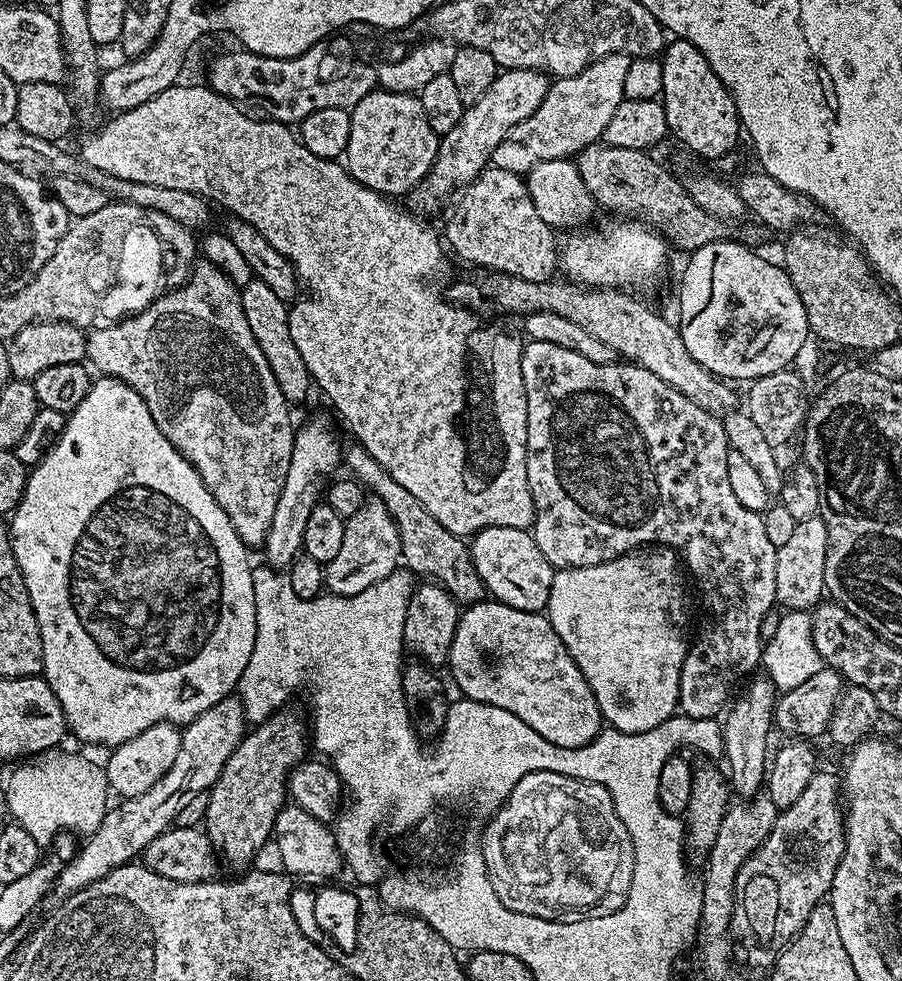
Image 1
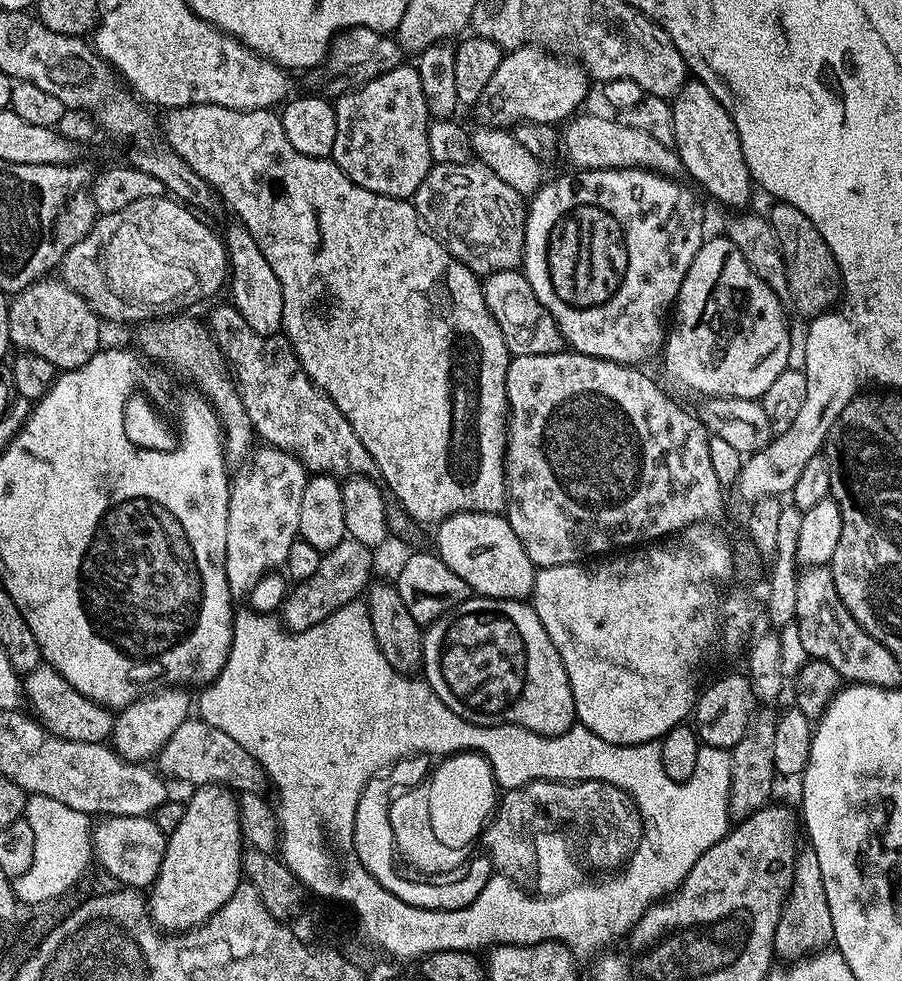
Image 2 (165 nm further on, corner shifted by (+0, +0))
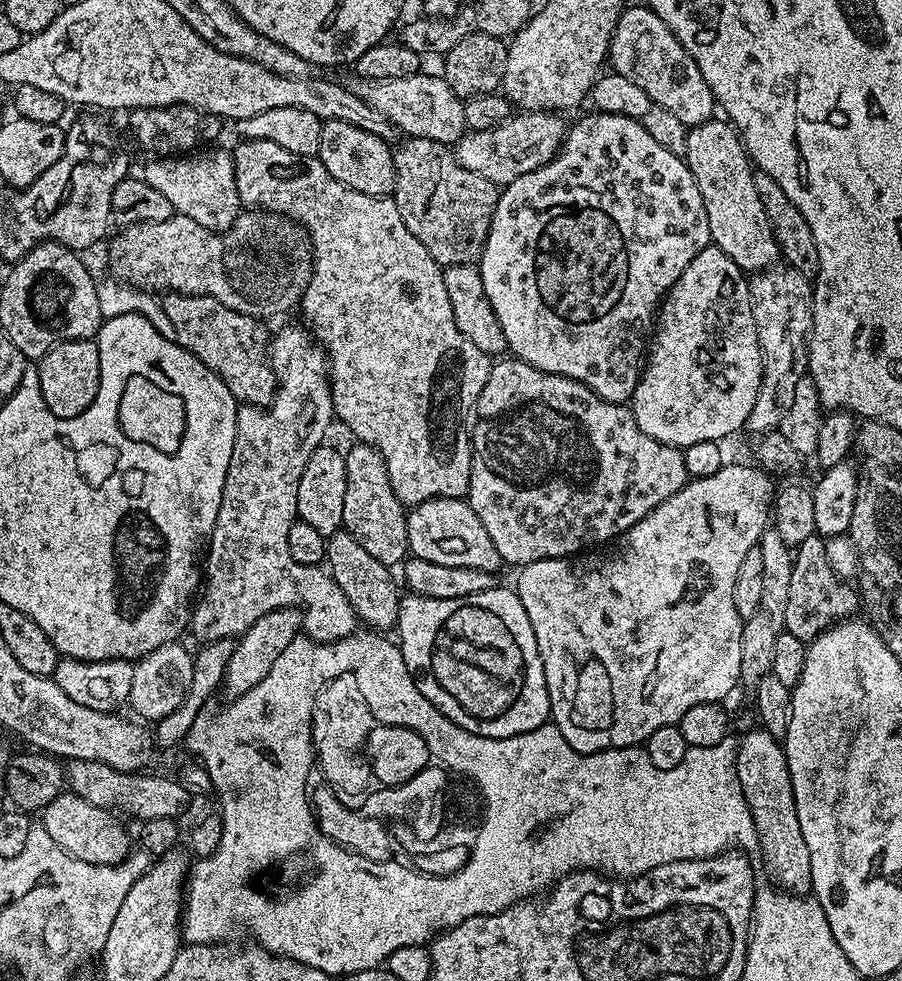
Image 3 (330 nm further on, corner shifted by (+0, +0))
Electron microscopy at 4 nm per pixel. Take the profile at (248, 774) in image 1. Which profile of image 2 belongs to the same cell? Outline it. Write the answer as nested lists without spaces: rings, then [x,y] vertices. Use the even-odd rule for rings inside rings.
[[[202,784],[184,804],[182,822],[167,837],[165,858],[150,887],[148,915],[168,934],[199,928],[240,889],[246,841],[240,830],[240,806],[233,789],[223,784]]]

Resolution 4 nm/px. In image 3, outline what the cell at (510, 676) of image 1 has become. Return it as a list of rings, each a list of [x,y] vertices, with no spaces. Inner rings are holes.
[[[493,586],[466,598],[445,600],[405,595],[400,602],[396,628],[400,632],[400,653],[418,690],[458,726],[479,736],[510,738],[549,723],[550,694],[546,690],[546,670],[542,670],[534,626],[530,626],[530,618],[526,618],[526,610],[511,587]]]

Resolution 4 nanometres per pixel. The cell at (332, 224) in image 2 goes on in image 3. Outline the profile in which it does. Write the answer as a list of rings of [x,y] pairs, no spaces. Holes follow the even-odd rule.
[[[240,140],[237,143],[236,150],[231,153],[234,166],[234,182],[237,183],[238,194],[240,195],[241,205],[248,210],[259,210],[264,214],[279,214],[287,216],[290,220],[295,220],[308,231],[308,235],[312,241],[312,273],[310,274],[310,282],[306,286],[306,290],[302,294],[298,305],[298,312],[304,315],[303,323],[306,325],[308,332],[311,333],[313,339],[321,346],[325,356],[327,356],[327,374],[331,379],[333,410],[335,419],[346,422],[357,441],[362,444],[370,445],[374,450],[378,450],[382,454],[382,458],[386,464],[386,474],[390,474],[390,486],[394,486],[394,494],[400,499],[400,503],[405,506],[415,506],[433,500],[434,498],[454,498],[455,500],[467,497],[468,487],[470,486],[470,474],[472,473],[472,437],[470,435],[470,417],[476,411],[476,403],[482,394],[482,386],[486,386],[486,378],[488,371],[493,366],[493,361],[478,346],[474,346],[474,342],[470,342],[470,338],[466,338],[466,334],[462,334],[462,330],[458,330],[458,322],[454,322],[454,310],[450,306],[450,294],[446,294],[446,286],[444,285],[444,268],[430,254],[430,250],[426,250],[426,246],[422,246],[422,242],[418,242],[418,238],[414,238],[414,234],[410,234],[410,230],[406,230],[406,222],[402,222],[402,214],[398,214],[398,206],[392,196],[371,196],[370,194],[362,194],[358,190],[350,190],[342,182],[338,182],[338,178],[334,178],[330,174],[330,170],[326,170],[326,166],[322,166],[322,162],[316,156],[302,158],[295,156],[288,150],[284,150],[277,143],[268,140]]]

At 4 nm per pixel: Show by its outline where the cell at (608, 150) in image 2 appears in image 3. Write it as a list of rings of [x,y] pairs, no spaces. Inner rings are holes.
[[[524,110],[502,122],[502,126],[481,132],[469,131],[454,145],[456,161],[466,166],[466,170],[474,170],[474,174],[482,174],[482,178],[498,186],[509,184],[514,182],[514,178],[522,178],[522,174],[530,174],[546,166],[556,157],[566,135],[564,118],[555,112]]]

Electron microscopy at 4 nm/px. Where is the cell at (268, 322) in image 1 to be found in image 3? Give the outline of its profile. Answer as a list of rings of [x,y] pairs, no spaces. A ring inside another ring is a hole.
[[[208,148],[179,157],[157,157],[148,163],[142,178],[154,190],[165,195],[175,213],[198,222],[212,232],[224,234],[236,223],[242,212],[231,153]]]

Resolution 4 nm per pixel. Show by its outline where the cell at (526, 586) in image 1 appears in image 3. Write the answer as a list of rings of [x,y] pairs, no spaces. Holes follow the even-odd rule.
[[[434,498],[415,505],[408,512],[408,550],[426,562],[438,562],[438,566],[466,566],[493,574],[502,568],[498,546],[464,498]]]

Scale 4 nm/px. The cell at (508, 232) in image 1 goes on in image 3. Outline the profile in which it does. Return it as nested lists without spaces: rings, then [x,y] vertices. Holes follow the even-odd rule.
[[[408,138],[405,144],[395,149],[396,157],[396,190],[394,199],[398,206],[398,214],[402,214],[402,222],[406,222],[406,230],[430,250],[430,254],[441,266],[450,264],[471,264],[479,261],[484,243],[490,230],[492,215],[500,197],[501,189],[494,182],[482,178],[482,174],[474,174],[474,170],[466,170],[456,161],[455,155],[445,145],[426,138]]]

